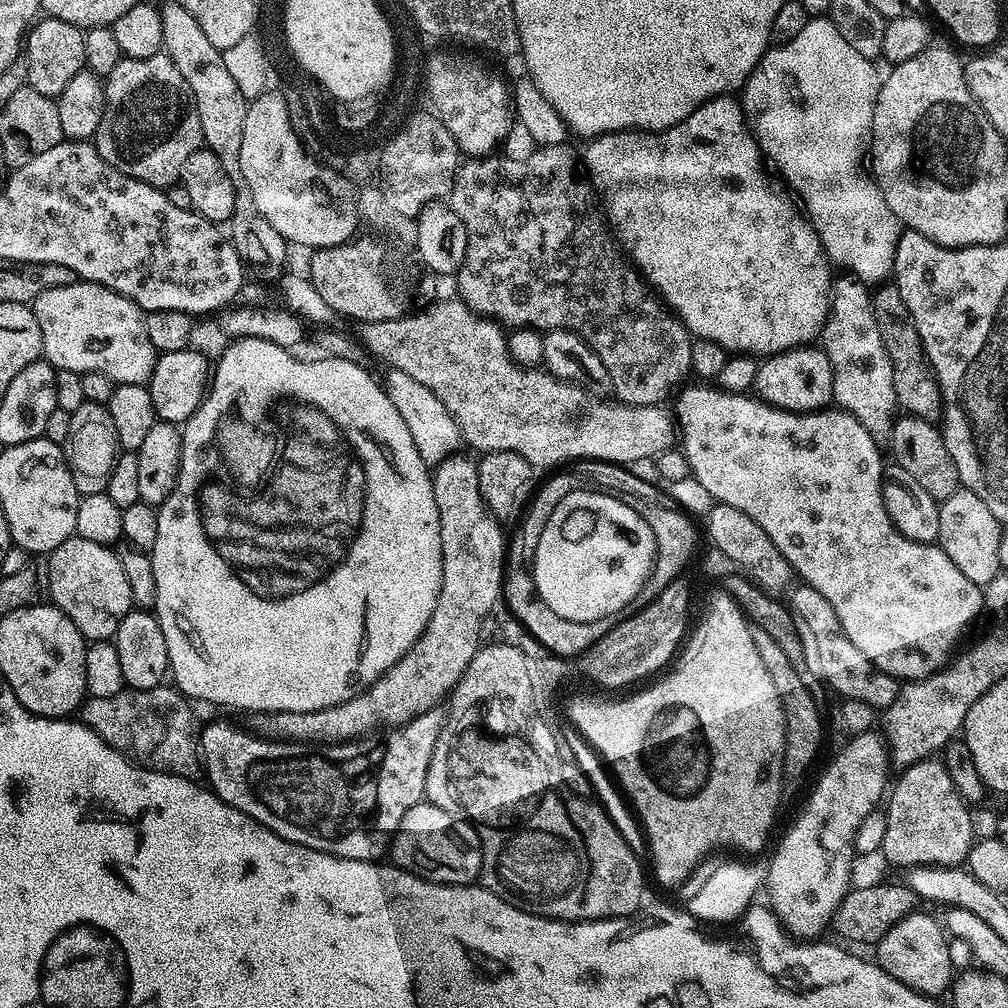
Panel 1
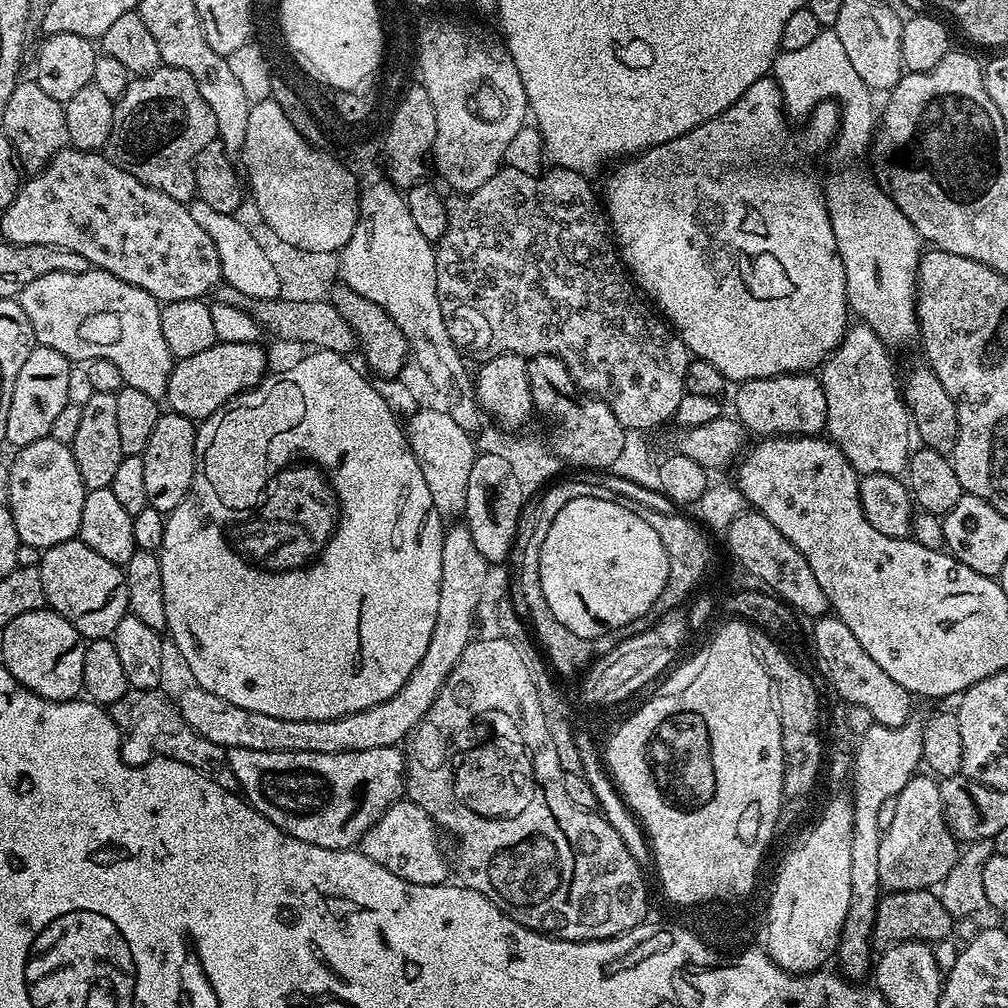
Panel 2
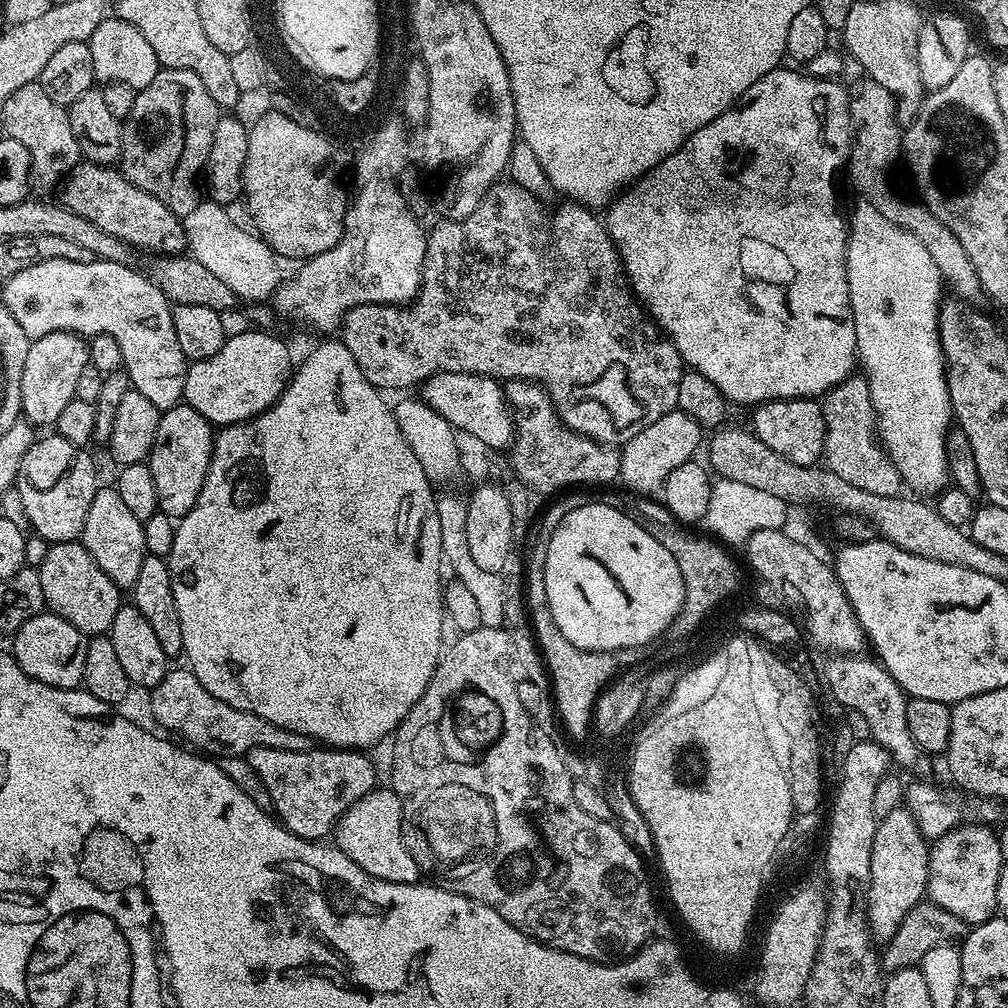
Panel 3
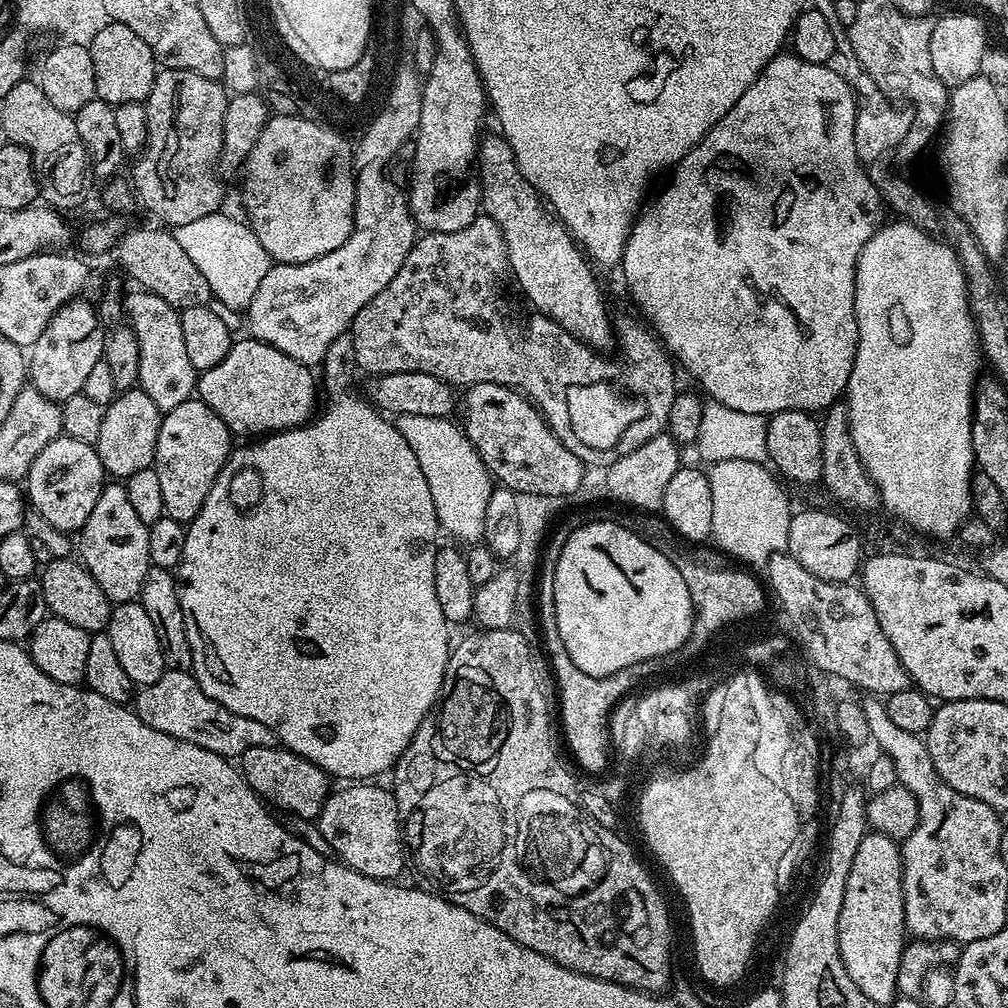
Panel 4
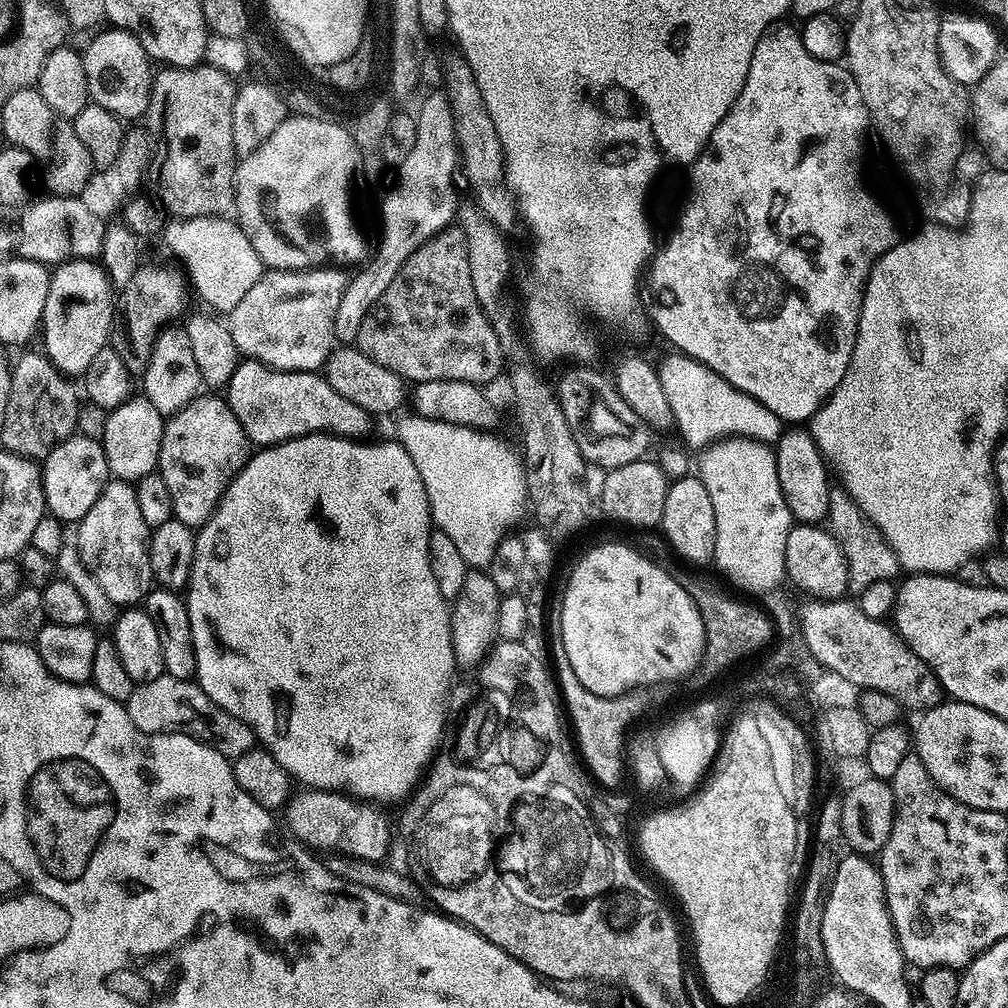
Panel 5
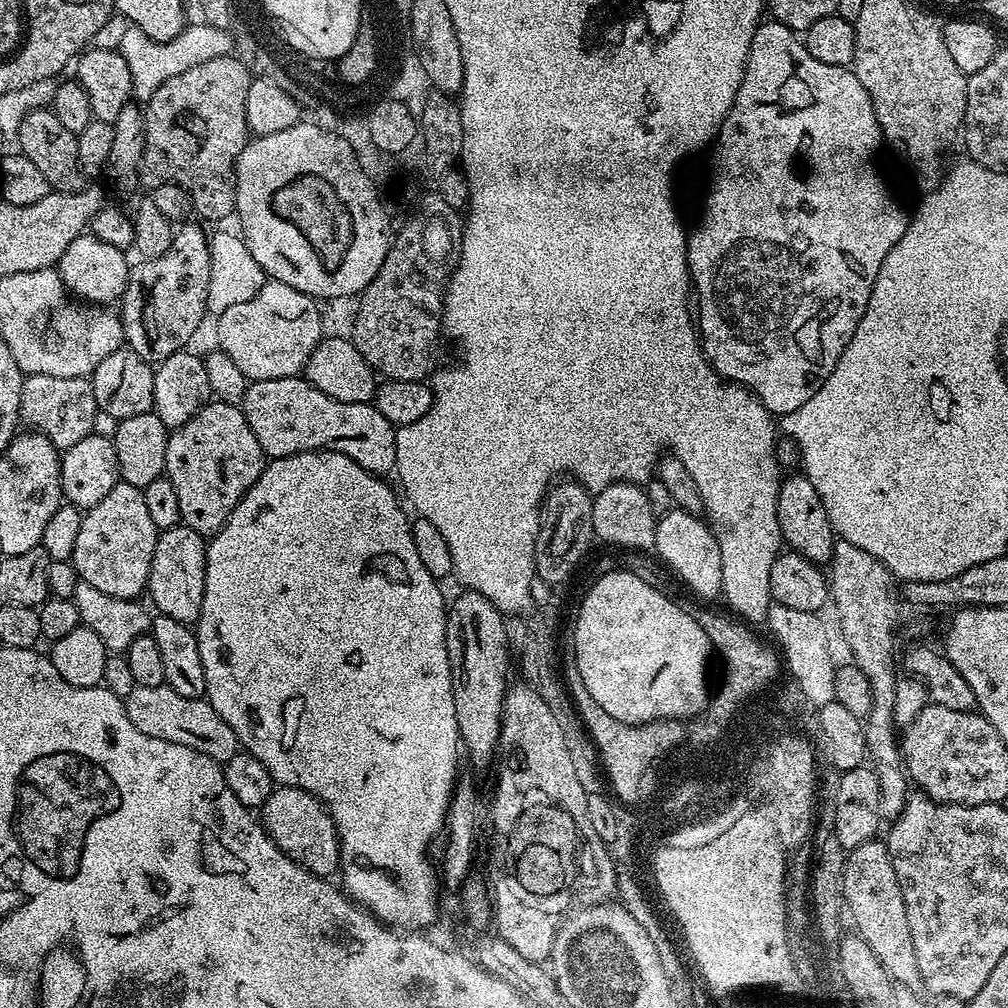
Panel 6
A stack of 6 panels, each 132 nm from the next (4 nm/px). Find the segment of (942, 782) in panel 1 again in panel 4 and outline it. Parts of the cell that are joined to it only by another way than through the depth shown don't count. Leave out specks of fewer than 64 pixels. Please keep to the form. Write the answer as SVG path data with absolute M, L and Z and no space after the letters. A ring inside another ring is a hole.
M869 830L865 832L862 842L858 842L858 854L854 854L854 863L850 866L850 874L846 878L846 894L842 898L842 914L838 914L838 950L842 954L842 962L846 974L850 974L850 978L854 978L854 986L858 986L858 990L862 990L862 994L866 994L866 998L870 998L870 1002L874 1002L878 1006L891 1005L892 1001L897 999L896 983L898 982L898 966L900 959L904 953L904 945L906 943L906 929L904 927L904 895L902 894L902 870L900 865L900 844L887 836L886 833Z

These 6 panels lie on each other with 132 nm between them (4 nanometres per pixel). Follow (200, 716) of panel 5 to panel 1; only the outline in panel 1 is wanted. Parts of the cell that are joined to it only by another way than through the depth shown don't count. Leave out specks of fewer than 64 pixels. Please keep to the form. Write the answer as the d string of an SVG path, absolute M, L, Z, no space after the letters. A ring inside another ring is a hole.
M456 456L437 465L432 478L434 486L434 502L438 502L438 518L442 534L442 586L438 594L438 602L434 606L434 614L430 614L430 622L426 630L414 642L414 646L402 659L382 678L378 678L362 694L342 702L338 706L330 706L313 712L274 712L256 714L251 717L251 731L257 737L267 738L272 742L291 742L309 746L344 746L348 740L360 740L371 732L383 733L385 730L401 728L416 720L424 712L433 711L440 699L447 697L462 674L470 666L474 654L480 651L480 627L488 616L488 611L501 599L504 583L506 535L496 518L484 505L480 494L480 483L476 473L477 461L462 460Z

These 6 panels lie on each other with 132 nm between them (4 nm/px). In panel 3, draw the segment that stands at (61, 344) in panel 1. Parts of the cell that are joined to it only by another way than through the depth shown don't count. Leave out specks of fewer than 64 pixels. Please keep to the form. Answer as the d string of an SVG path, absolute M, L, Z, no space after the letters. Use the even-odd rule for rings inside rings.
M43 260L37 264L26 266L18 270L2 286L2 303L10 314L14 314L14 322L22 326L29 341L42 338L51 332L87 333L87 328L94 328L101 333L108 333L118 342L123 360L123 371L128 374L129 385L135 391L146 394L158 410L165 412L184 399L186 374L188 373L189 359L184 356L178 344L178 335L175 333L173 305L165 298L159 284L153 282L147 275L144 276L134 269L128 268L127 263L119 264L109 260Z

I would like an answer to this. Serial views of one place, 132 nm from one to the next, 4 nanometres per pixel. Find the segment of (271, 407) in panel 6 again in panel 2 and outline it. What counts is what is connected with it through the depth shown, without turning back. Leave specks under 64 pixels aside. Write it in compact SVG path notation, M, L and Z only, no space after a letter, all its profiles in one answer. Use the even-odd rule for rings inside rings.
M217 342L200 354L177 359L168 379L167 407L194 422L203 422L216 415L229 402L255 388L269 371L268 356L259 346L256 342Z

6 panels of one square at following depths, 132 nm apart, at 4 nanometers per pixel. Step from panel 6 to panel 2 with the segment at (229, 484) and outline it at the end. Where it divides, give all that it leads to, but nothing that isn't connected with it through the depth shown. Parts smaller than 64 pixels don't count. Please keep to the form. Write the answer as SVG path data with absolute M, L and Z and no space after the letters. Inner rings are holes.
M168 410L158 418L158 426L154 426L154 434L150 434L150 442L143 455L149 508L165 514L172 512L192 489L192 480L196 477L198 467L196 432L198 436L198 428L194 421L177 412Z

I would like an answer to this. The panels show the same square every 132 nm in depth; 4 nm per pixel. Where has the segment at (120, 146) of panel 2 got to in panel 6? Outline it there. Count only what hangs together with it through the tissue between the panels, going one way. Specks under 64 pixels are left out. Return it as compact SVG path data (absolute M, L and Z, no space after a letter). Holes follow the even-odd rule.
M235 55L215 56L210 62L190 66L186 74L174 74L146 102L146 150L144 164L160 182L177 184L192 203L192 211L201 221L224 220L236 211L236 159L249 142L246 122L246 94L250 90L253 73Z

